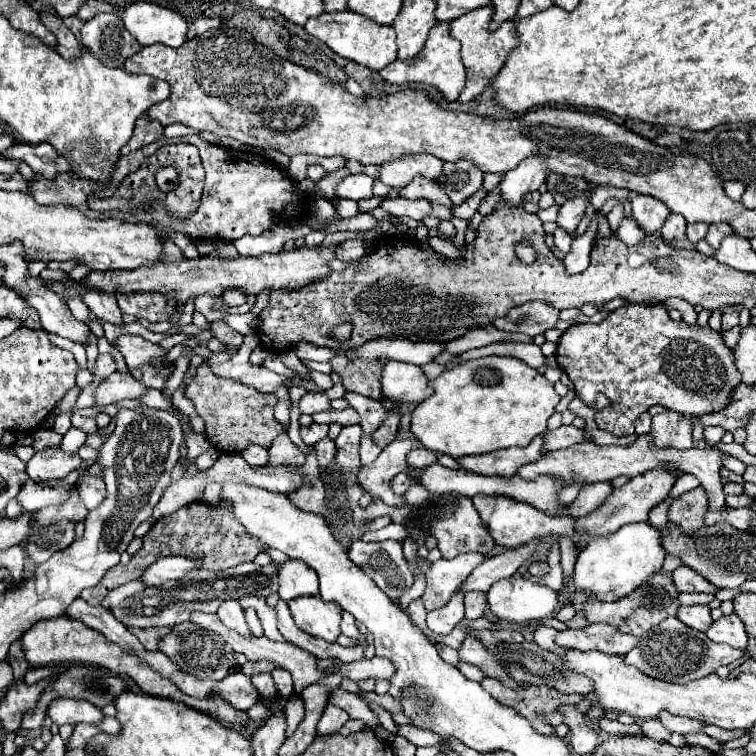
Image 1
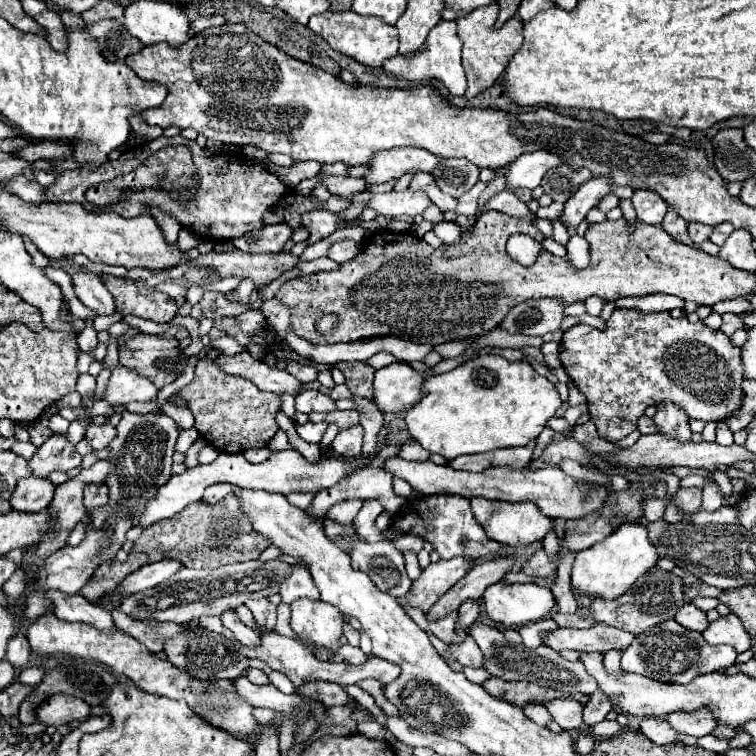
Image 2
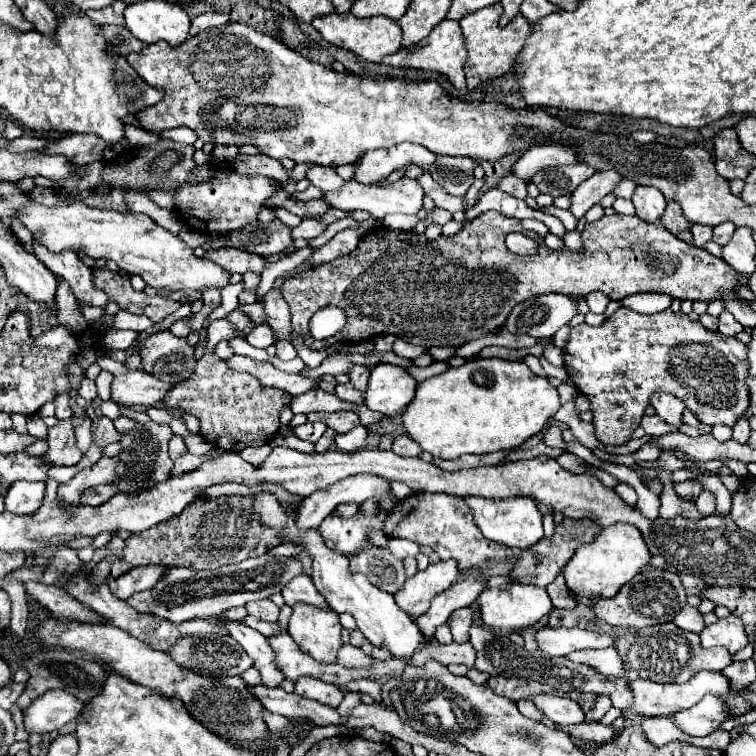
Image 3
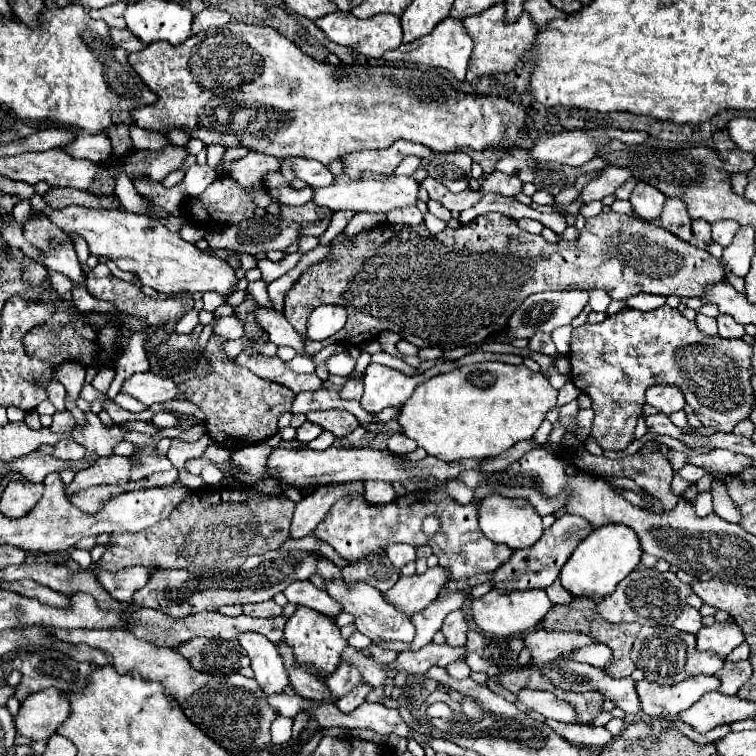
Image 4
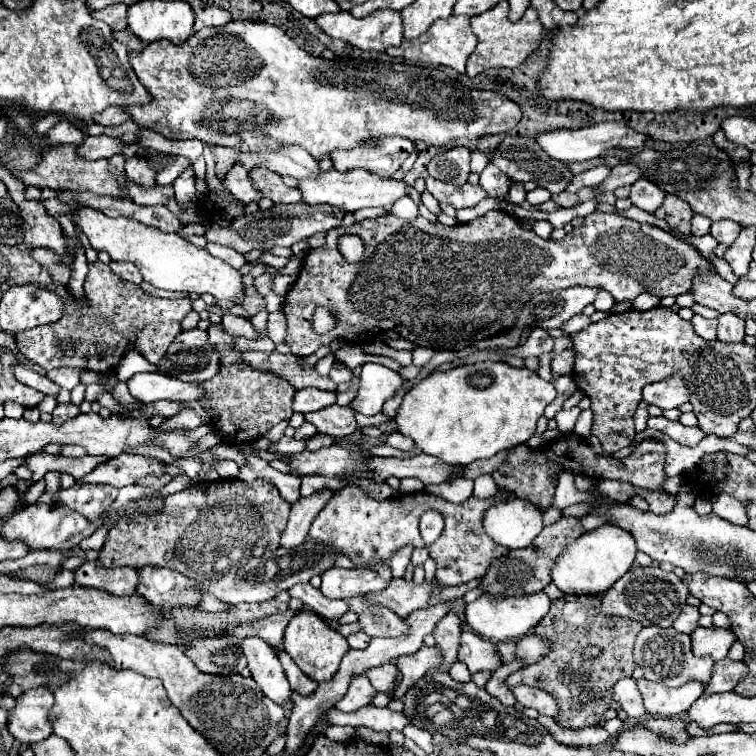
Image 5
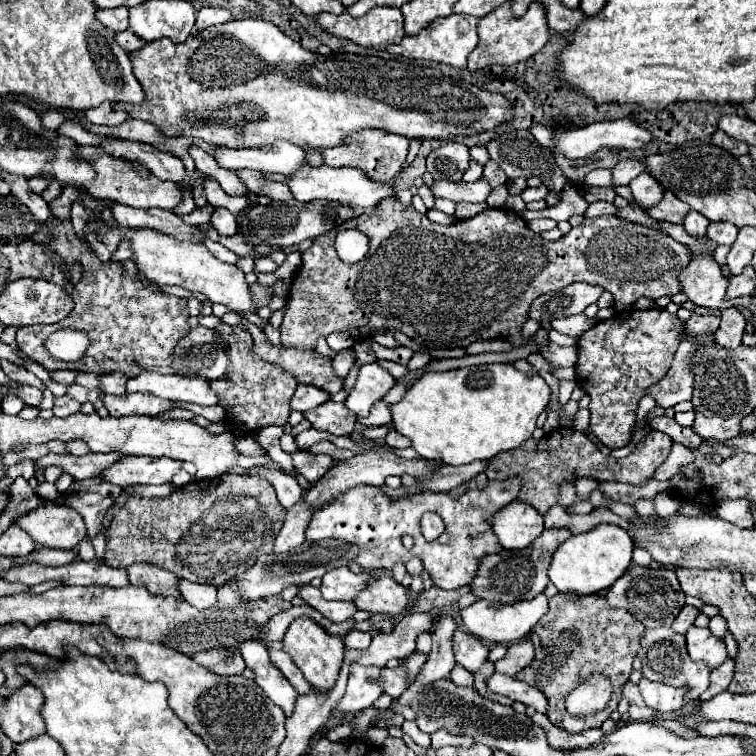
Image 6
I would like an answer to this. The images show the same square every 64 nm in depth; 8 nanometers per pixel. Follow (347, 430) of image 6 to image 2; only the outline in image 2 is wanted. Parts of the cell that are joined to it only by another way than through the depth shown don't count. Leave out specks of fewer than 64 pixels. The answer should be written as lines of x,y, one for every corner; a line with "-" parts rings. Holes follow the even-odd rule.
334,410
328,414
308,414
312,422
326,422
326,424
336,424
338,428
350,428
358,424
358,412
356,410

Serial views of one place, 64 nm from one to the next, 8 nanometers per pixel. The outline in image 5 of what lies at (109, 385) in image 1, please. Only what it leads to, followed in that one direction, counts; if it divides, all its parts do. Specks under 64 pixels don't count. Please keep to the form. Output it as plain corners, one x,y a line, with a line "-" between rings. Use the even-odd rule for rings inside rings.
146,372
146,374
134,374
128,380
130,394
144,402
152,404
156,400
176,400
176,402
188,402
188,400
200,400
202,390
198,382
182,382
172,376
160,374
160,372

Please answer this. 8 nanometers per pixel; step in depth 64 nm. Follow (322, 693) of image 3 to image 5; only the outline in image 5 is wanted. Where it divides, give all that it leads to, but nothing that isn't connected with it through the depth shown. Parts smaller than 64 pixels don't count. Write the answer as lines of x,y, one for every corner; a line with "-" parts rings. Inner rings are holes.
278,652
278,656
280,656
280,662
282,662
282,666
284,666
284,672
286,672
286,676
288,676
288,682
290,682
290,686
292,686
292,690
294,690
294,692
300,692
302,696
310,696
310,694
316,690
318,682
314,682
312,678
308,678
308,676
290,660
290,656
288,656
286,652

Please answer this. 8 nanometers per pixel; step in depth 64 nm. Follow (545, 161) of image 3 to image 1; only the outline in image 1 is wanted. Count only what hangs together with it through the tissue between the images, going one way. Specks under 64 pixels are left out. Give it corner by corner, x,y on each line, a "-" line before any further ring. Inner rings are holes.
532,156
522,160
508,176
500,182
500,198
510,206
522,206
524,194
538,190
540,184
546,180
546,168
542,156

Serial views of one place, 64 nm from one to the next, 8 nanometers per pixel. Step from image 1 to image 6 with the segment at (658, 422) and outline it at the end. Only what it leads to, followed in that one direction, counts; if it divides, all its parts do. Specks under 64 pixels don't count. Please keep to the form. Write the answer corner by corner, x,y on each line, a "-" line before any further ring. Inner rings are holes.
694,336
690,340
684,340
680,344
676,356
674,356
674,364
668,370
668,374
660,382
656,382
654,386
648,388
646,394
650,398
654,398
658,406
672,408
678,402
692,398
694,378
692,378
692,372
690,372
690,356
696,350
696,346
704,344
704,342
712,344
714,336

